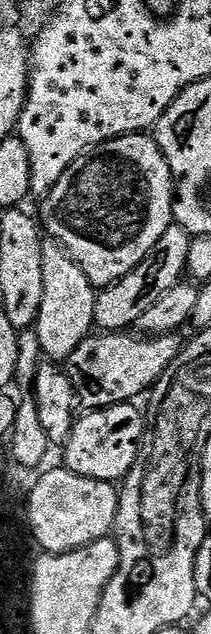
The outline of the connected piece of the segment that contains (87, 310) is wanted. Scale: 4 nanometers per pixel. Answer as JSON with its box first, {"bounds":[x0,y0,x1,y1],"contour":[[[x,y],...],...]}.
{"bounds":[34,242,98,362],"contour":[[[55,242],[45,243],[42,254],[42,310],[34,325],[43,355],[52,362],[64,362],[87,336],[93,335],[96,324],[98,289],[92,285],[82,266]]]}

